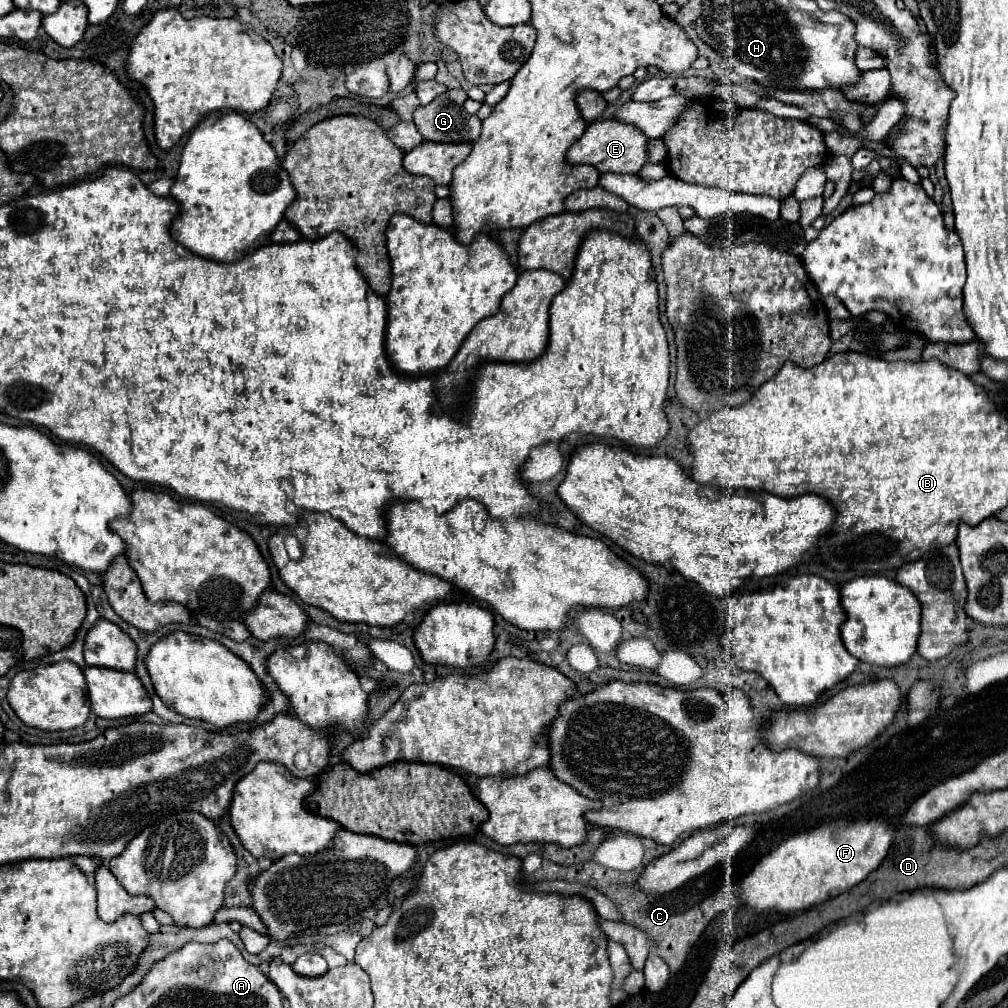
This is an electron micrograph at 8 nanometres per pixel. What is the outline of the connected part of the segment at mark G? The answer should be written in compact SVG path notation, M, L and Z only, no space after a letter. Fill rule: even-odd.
M446 90L436 96L430 104L418 106L414 112L414 124L432 142L464 142L478 140L482 130L482 120L470 116L464 110L468 94L460 90Z

